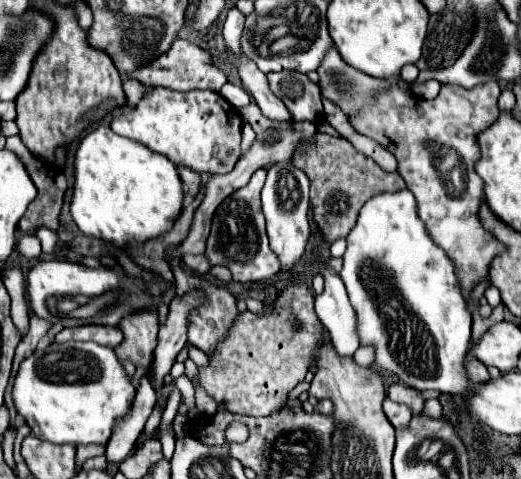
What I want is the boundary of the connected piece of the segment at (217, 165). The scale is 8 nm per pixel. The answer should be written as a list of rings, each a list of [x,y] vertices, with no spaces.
[[[161,86],[147,92],[131,112],[111,120],[111,128],[119,136],[137,140],[151,150],[165,154],[175,164],[185,164],[195,172],[211,174],[227,174],[237,164],[241,156],[241,124],[239,112],[217,92],[177,92]]]

